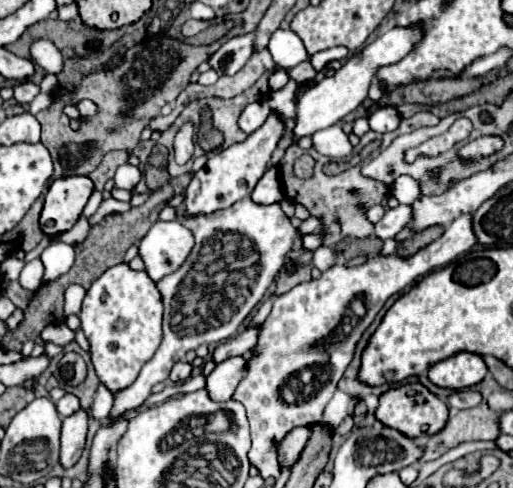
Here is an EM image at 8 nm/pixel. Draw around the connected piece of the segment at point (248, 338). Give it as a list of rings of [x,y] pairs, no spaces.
[[[247,328],[245,332],[229,338],[229,340],[223,342],[223,344],[219,344],[219,346],[213,350],[213,354],[211,354],[213,362],[215,362],[215,364],[221,364],[223,360],[227,360],[227,358],[231,358],[231,356],[241,356],[241,354],[249,352],[251,346],[255,344],[257,334],[259,334],[259,328]]]

